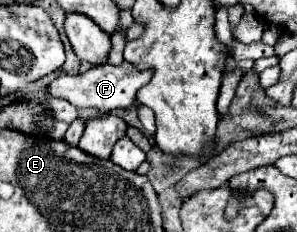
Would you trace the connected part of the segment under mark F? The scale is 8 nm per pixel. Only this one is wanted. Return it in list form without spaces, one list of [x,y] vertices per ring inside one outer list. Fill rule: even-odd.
[[[122,62],[118,66],[112,64],[102,64],[102,66],[94,66],[84,74],[76,74],[76,76],[58,76],[52,84],[50,84],[50,92],[52,96],[58,98],[66,98],[70,104],[74,104],[76,108],[94,108],[102,114],[108,114],[112,110],[118,108],[130,108],[136,106],[136,94],[138,90],[150,82],[152,78],[152,70],[138,70],[136,66],[130,66],[130,62]]]

